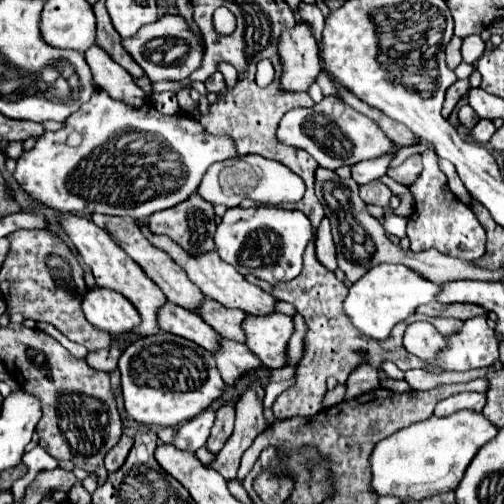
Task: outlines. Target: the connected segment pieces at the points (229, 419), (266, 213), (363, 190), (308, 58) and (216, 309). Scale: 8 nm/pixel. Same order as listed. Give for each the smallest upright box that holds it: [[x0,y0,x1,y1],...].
[[206,403,234,453],[214,205,312,285],[360,181,392,207],[280,23,320,91],[196,297,246,343]]

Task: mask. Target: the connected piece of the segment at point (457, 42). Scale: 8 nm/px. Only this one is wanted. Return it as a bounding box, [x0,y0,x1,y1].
[446,35,462,69]

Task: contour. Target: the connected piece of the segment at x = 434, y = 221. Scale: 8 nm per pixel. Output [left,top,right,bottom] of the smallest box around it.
[408,149,486,261]

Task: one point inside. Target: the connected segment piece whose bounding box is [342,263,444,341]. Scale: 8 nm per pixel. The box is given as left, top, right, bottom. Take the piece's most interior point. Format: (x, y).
(387, 294)

